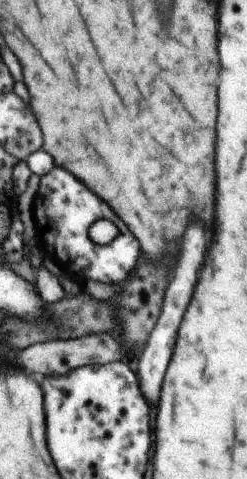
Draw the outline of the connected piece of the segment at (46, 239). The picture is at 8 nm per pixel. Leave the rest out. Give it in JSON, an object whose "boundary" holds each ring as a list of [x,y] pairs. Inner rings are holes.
{"boundary":[[[54,167],[40,177],[39,191],[34,202],[35,220],[39,224],[36,225],[37,236],[43,248],[53,256],[57,266],[69,278],[81,276],[85,280],[97,280],[114,286],[121,280],[127,280],[139,260],[141,248],[123,220],[67,170]],[[103,218],[111,220],[119,228],[119,236],[111,244],[101,246],[89,238],[88,232],[94,222]]]}

